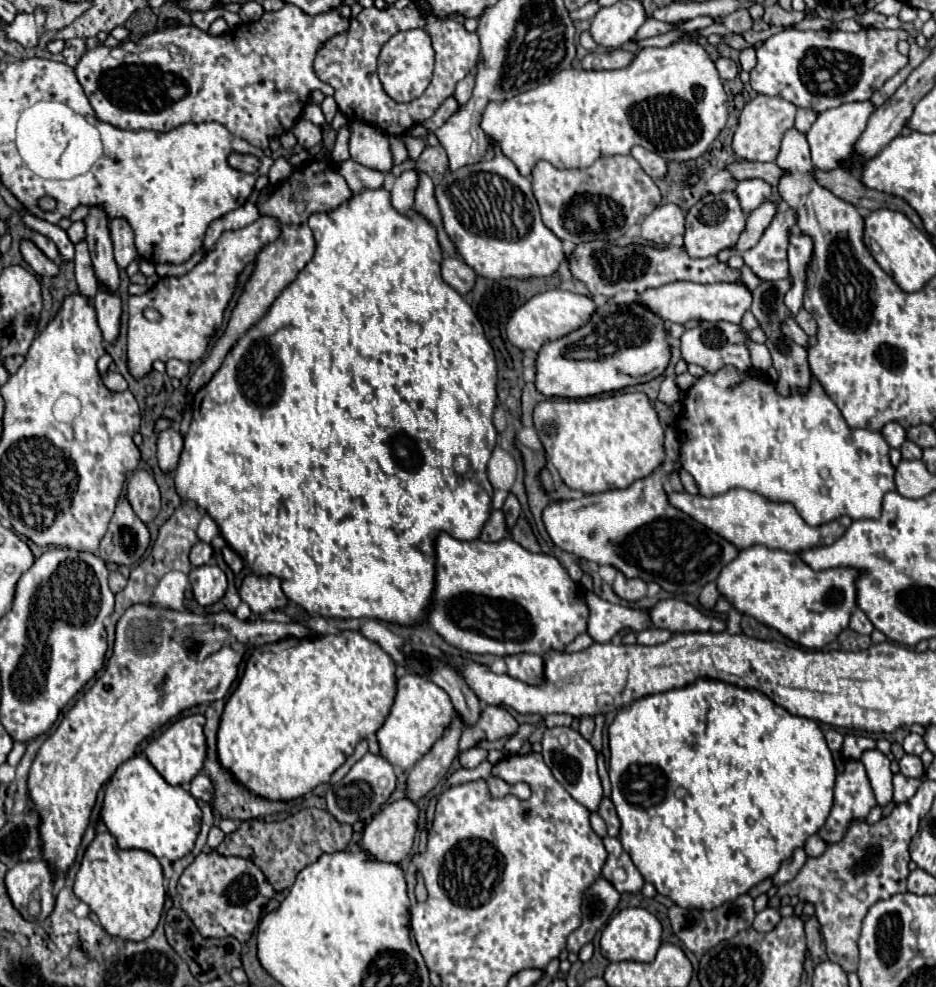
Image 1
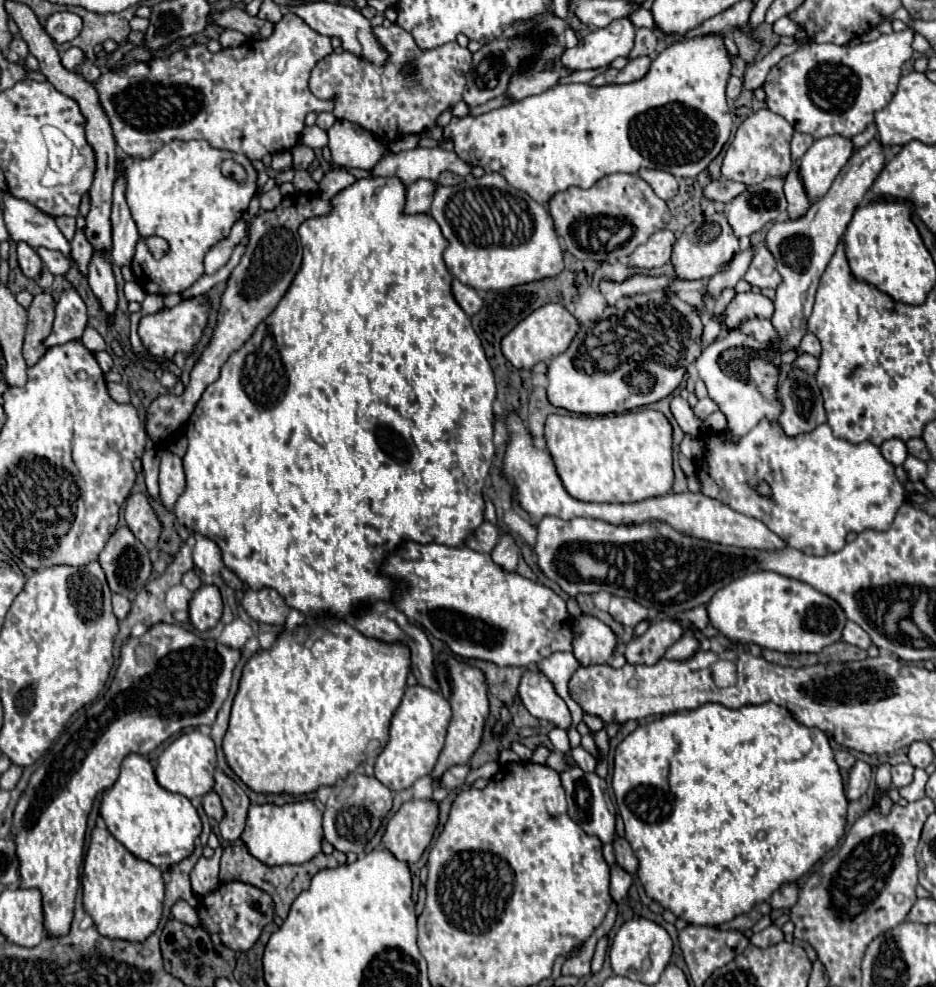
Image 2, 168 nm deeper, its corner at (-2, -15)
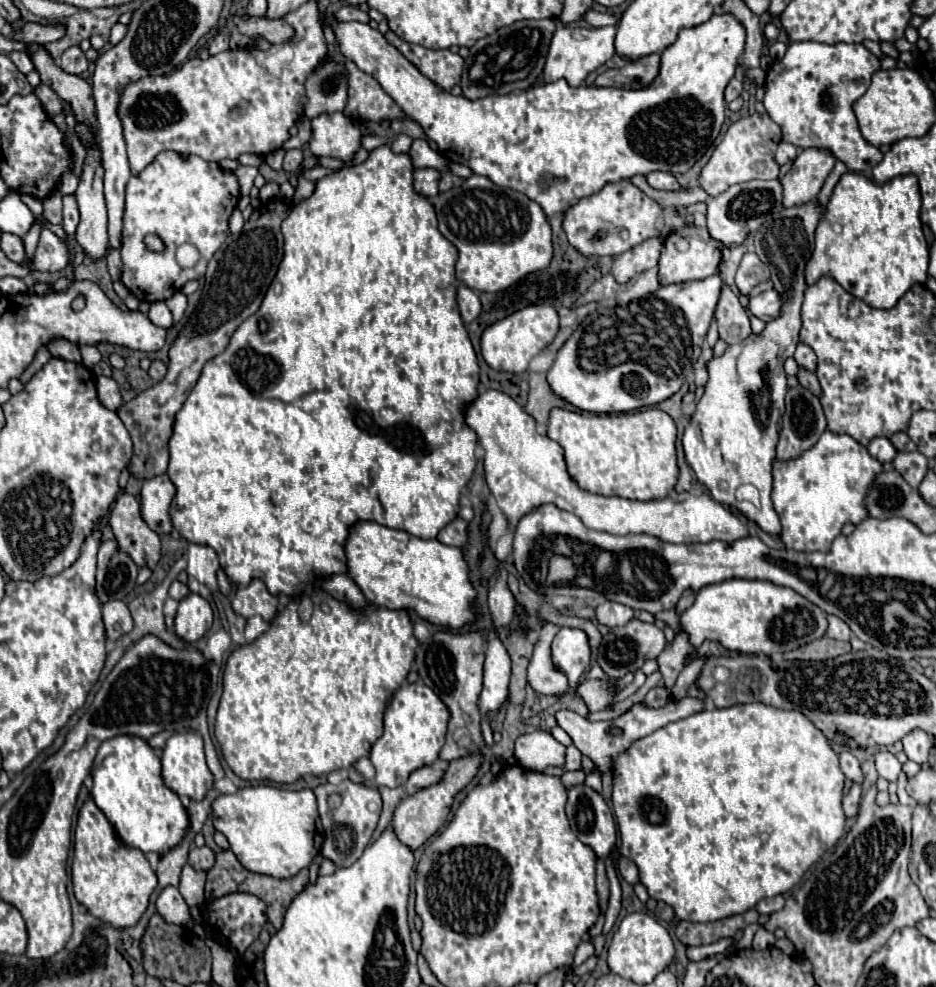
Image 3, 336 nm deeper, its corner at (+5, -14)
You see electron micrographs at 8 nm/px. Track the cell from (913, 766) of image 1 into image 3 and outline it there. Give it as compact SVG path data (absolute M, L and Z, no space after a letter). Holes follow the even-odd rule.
M882 750L882 752L878 752L878 754L874 756L874 762L876 762L876 770L878 770L878 774L880 774L882 778L886 778L886 780L890 780L890 782L896 782L902 766L900 766L900 762L896 760L894 754Z

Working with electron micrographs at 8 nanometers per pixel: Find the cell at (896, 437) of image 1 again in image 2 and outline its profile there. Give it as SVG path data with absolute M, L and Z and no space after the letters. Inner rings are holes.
M889 439L881 445L881 453L883 457L893 463L893 465L903 465L903 461L907 459L907 445L901 439Z

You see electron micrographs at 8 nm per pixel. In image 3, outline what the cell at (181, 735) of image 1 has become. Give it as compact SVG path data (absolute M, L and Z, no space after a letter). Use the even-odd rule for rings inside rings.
M198 732L172 734L162 752L162 776L168 788L172 788L178 796L188 796L190 800L202 800L206 792L214 786L212 772L206 766L204 758L204 742Z

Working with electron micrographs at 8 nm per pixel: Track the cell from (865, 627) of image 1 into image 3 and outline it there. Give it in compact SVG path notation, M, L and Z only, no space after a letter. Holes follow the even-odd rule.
M828 616L828 630L826 630L828 638L836 638L836 640L850 640L852 630L848 628L848 624L844 620L840 620L838 616Z

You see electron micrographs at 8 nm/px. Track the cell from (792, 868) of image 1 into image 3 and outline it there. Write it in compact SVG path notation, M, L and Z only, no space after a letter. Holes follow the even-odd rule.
M774 896L774 898L758 902L756 910L758 910L758 914L772 914L772 912L782 910L782 906L784 906L784 898L782 896Z

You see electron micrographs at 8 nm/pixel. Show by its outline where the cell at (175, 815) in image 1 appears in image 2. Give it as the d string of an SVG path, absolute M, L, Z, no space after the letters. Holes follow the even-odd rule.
M127 755L121 763L121 773L119 779L115 781L113 789L103 793L103 801L101 801L101 817L109 829L109 833L123 843L137 859L147 861L151 865L173 865L179 863L183 859L187 859L193 849L195 849L195 839L201 835L201 819L199 813L195 811L195 807L189 803L187 797L183 795L175 795L165 791L153 775L153 767L151 763L141 757L141 755Z

